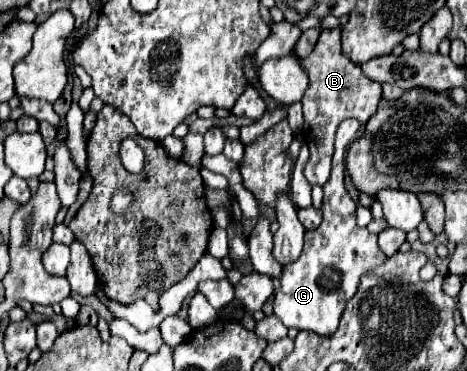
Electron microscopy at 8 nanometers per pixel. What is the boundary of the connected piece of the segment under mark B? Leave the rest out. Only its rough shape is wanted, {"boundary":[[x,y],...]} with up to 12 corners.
{"boundary":[[324,30],[300,62],[310,186],[330,176],[340,122],[366,124],[382,86],[344,56],[342,30]]}

